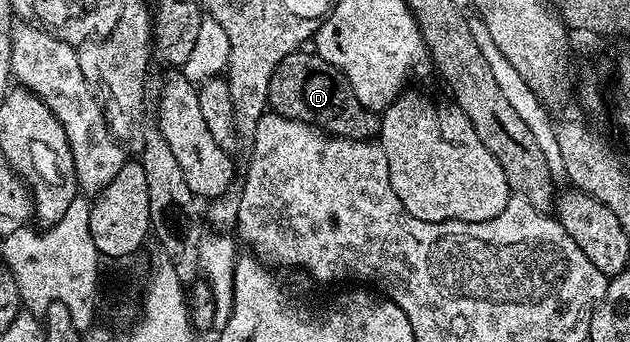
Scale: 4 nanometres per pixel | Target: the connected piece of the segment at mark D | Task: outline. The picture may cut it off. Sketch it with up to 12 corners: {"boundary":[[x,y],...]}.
{"boundary":[[316,52],[275,67],[268,108],[353,141],[378,114]]}

